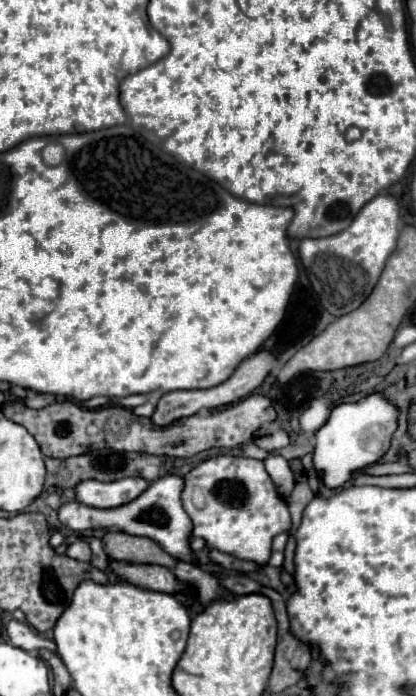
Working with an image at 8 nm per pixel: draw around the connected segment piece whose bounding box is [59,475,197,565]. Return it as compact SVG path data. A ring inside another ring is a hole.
M165 475L157 481L153 481L137 499L133 499L121 507L95 509L95 507L81 507L81 503L77 503L77 501L65 503L59 507L59 521L71 533L103 529L103 531L121 531L121 533L135 535L135 537L149 537L155 543L159 543L173 559L195 565L197 557L193 555L193 551L189 547L193 523L181 505L183 487L185 487L185 479L181 475Z

